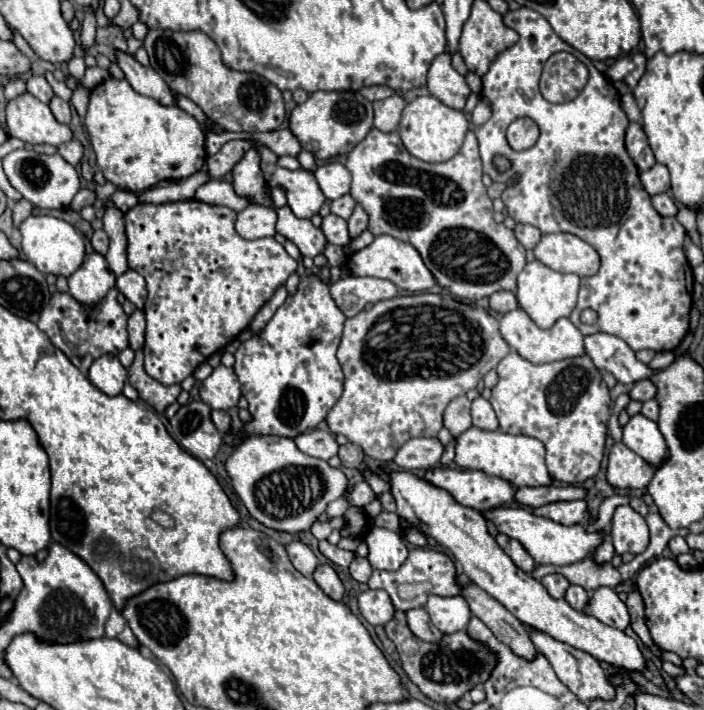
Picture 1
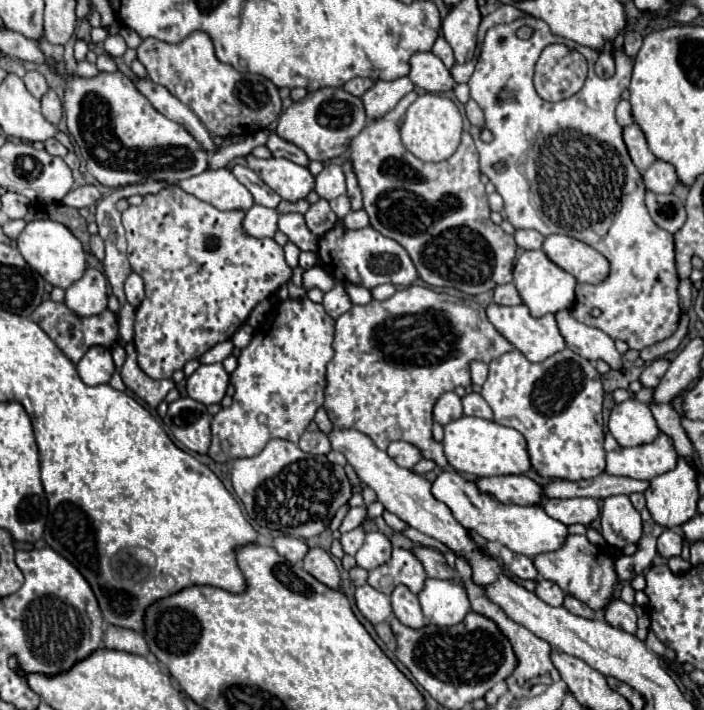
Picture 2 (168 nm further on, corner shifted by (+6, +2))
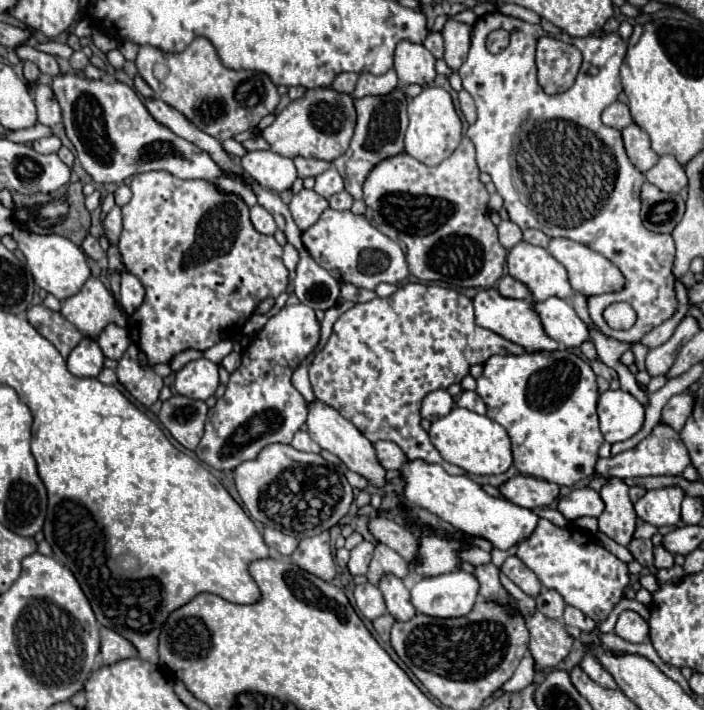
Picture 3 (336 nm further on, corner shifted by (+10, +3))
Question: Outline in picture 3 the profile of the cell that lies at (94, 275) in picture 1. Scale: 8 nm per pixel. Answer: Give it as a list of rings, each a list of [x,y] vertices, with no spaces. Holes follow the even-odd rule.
[[[94,276],[86,280],[80,292],[62,300],[60,314],[88,338],[98,336],[110,322],[126,326],[126,316],[116,308],[114,296]]]

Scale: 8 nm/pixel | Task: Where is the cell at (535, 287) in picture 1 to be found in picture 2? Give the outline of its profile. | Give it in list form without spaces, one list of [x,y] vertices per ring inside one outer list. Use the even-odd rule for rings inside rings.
[[[524,251],[514,263],[514,285],[520,291],[524,305],[530,309],[534,317],[542,317],[546,313],[558,313],[562,309],[570,309],[574,305],[574,287],[576,279],[560,269],[556,263],[548,259],[548,255],[538,251]]]

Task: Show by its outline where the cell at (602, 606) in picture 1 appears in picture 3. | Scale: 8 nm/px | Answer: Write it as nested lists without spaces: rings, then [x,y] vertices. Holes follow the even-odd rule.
[[[624,610],[620,616],[618,616],[618,622],[614,626],[614,632],[632,642],[632,644],[638,644],[638,642],[644,642],[646,636],[648,636],[648,624],[632,610]]]

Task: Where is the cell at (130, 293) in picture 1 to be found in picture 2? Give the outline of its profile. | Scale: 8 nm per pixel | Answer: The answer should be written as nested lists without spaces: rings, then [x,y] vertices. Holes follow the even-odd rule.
[[[130,273],[126,283],[124,283],[124,293],[126,293],[126,299],[132,307],[138,307],[144,299],[144,283],[142,283],[142,277],[136,275],[136,273]]]

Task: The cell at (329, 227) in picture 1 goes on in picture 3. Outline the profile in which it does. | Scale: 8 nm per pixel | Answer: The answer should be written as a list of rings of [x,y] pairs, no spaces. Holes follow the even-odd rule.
[[[306,188],[300,194],[292,196],[292,204],[290,204],[292,218],[300,230],[310,228],[326,208],[328,208],[328,200],[316,194],[314,190],[306,190]]]

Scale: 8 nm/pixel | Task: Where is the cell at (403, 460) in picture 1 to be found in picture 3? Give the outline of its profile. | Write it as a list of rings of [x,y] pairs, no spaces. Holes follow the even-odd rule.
[[[378,440],[378,442],[374,442],[374,448],[376,448],[380,464],[386,470],[398,470],[406,462],[406,456],[402,454],[402,448],[398,444],[394,444],[394,442]]]

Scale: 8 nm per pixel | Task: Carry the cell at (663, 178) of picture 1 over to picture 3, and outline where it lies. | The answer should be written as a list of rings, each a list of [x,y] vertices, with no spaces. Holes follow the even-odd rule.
[[[660,156],[658,164],[650,168],[644,176],[650,184],[658,186],[662,192],[680,192],[688,182],[684,168],[676,162],[674,156]]]

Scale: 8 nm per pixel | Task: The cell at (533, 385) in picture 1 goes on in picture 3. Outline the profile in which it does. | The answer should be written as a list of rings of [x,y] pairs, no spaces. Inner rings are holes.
[[[574,350],[492,356],[478,378],[476,394],[488,406],[488,418],[502,424],[512,440],[514,466],[558,486],[572,486],[594,476],[598,448],[604,442],[596,402],[596,374]]]

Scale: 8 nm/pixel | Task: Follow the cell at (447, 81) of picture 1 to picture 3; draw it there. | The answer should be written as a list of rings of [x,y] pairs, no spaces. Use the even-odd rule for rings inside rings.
[[[408,40],[398,42],[394,56],[394,70],[402,84],[418,84],[418,86],[432,84],[436,78],[434,64],[436,58],[422,44],[412,44]]]

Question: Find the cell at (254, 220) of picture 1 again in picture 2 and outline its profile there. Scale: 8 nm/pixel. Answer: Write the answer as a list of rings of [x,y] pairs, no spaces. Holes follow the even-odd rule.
[[[254,205],[250,211],[246,211],[244,229],[252,237],[274,237],[278,231],[278,213],[274,209]]]

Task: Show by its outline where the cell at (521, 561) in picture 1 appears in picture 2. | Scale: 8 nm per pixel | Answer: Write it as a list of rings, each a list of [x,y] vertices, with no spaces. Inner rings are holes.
[[[502,547],[500,559],[502,559],[502,563],[504,563],[504,567],[506,567],[506,571],[510,575],[516,575],[518,579],[532,579],[532,581],[538,579],[538,571],[536,571],[536,567],[534,567],[530,557],[518,555],[518,553]]]

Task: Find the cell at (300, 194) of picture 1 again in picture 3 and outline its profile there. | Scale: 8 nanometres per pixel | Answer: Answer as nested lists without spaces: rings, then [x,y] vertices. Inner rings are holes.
[[[272,150],[248,152],[244,156],[244,170],[260,186],[274,190],[278,194],[284,192],[284,190],[290,190],[294,180],[298,178],[292,160],[286,158],[286,156],[280,156]]]

